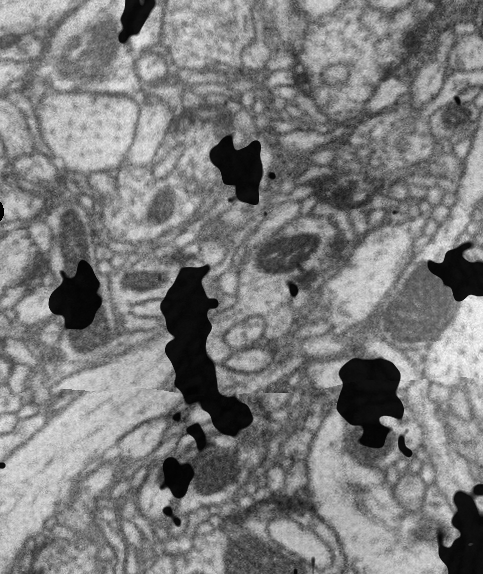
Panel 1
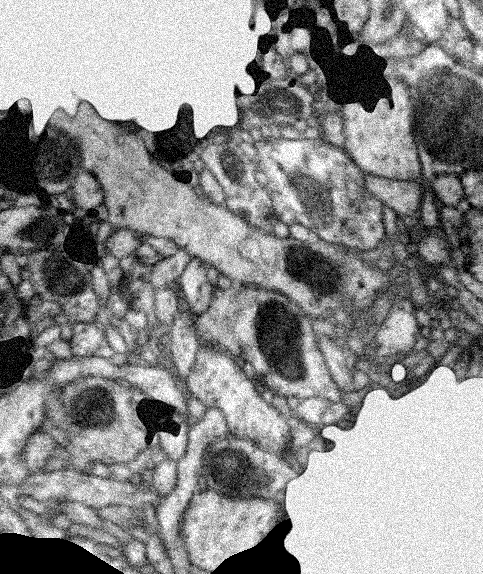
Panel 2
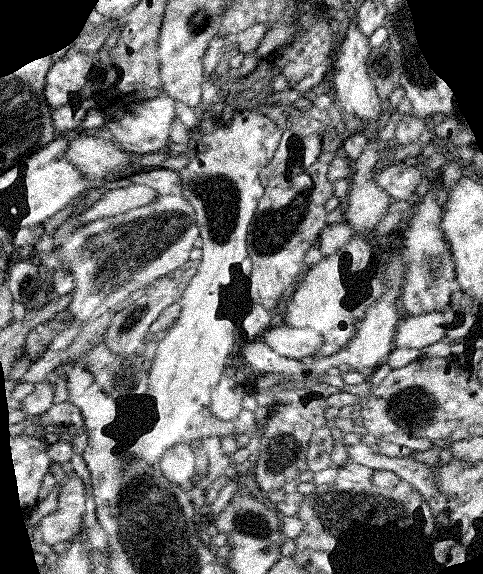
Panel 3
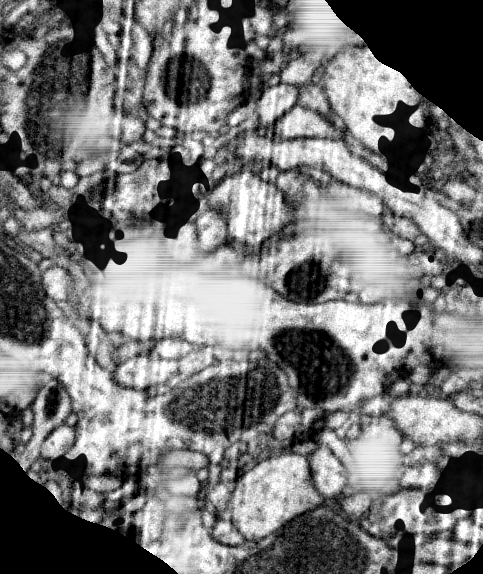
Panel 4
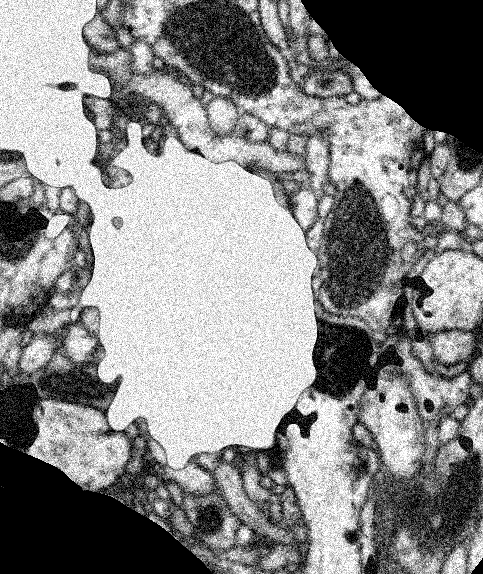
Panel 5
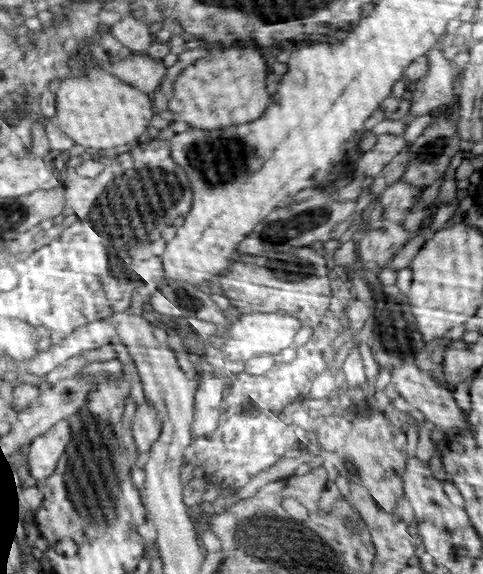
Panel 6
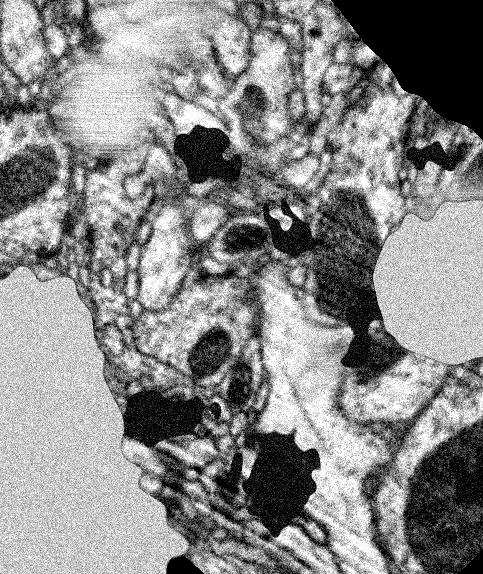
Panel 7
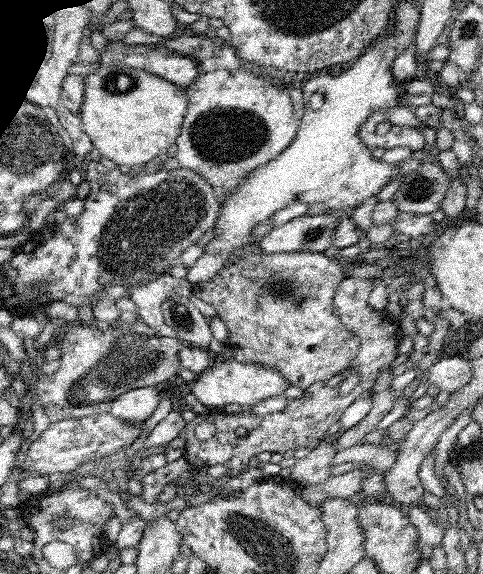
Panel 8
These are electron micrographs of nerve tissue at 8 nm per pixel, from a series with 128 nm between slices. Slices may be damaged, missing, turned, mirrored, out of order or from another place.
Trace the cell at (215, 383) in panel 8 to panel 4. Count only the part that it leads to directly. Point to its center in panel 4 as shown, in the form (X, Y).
(254, 210)

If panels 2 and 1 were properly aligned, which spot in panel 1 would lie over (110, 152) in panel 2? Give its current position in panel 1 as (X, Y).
(115, 406)

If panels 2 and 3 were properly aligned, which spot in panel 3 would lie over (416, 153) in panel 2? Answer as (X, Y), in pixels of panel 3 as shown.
(37, 156)

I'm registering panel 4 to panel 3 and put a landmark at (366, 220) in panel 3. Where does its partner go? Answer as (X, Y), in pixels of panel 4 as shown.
(353, 196)

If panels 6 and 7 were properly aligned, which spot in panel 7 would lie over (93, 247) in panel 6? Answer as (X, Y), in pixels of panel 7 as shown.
(374, 182)

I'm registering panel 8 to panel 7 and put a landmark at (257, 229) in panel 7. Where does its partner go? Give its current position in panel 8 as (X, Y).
(176, 323)

